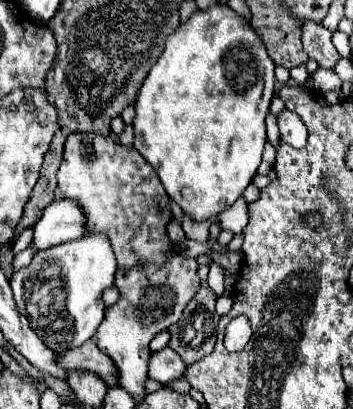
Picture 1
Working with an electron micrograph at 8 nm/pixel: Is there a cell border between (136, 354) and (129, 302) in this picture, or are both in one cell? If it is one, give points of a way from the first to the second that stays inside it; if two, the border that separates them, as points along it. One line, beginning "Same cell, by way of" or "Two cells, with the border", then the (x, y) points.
Same cell, by way of (127, 328)

